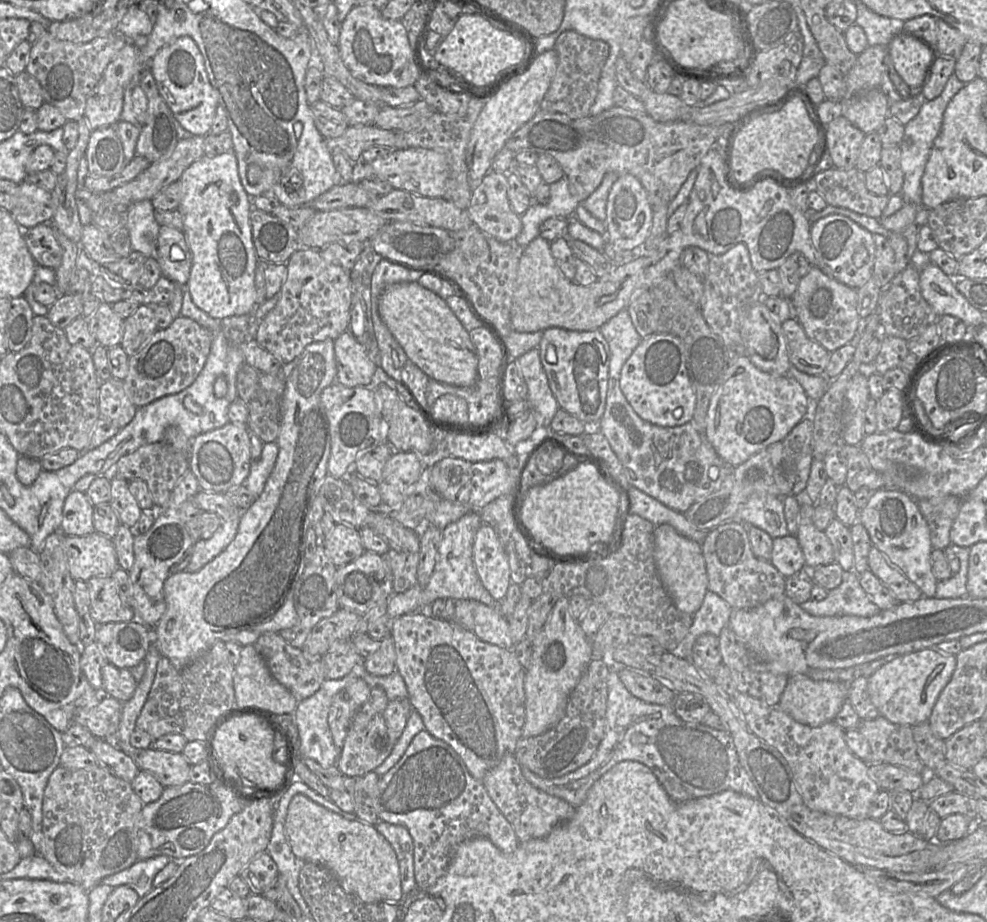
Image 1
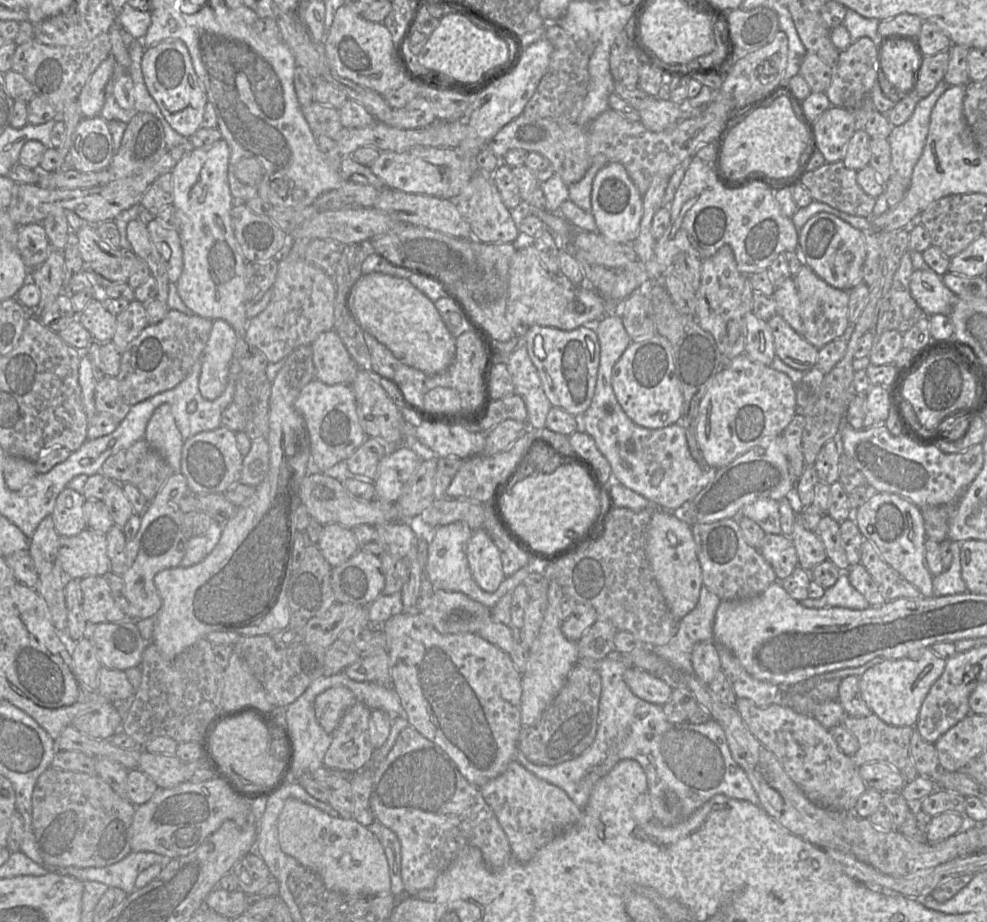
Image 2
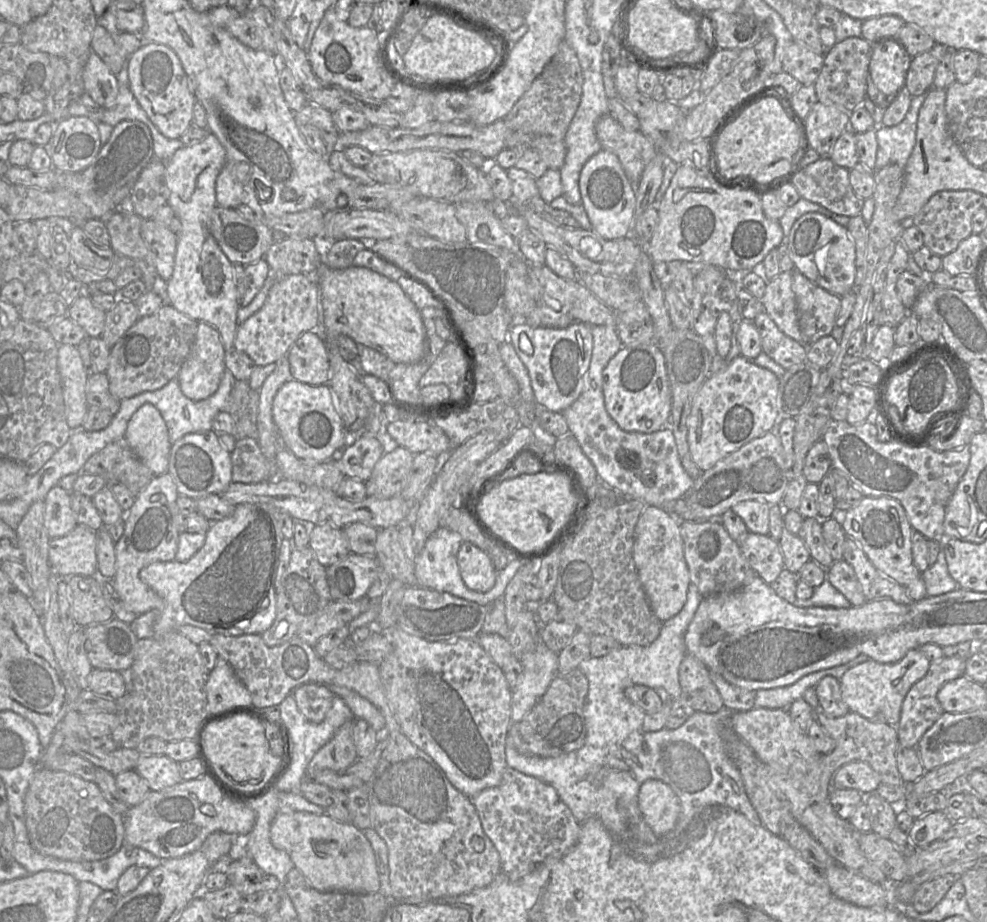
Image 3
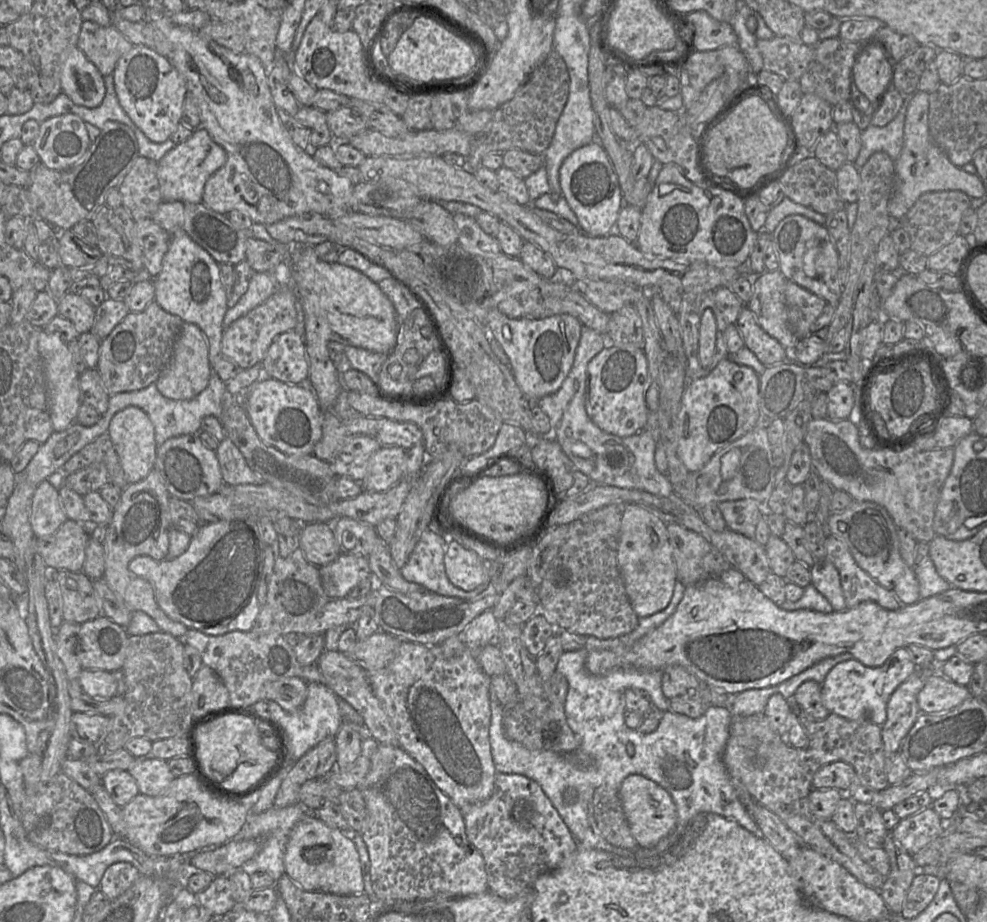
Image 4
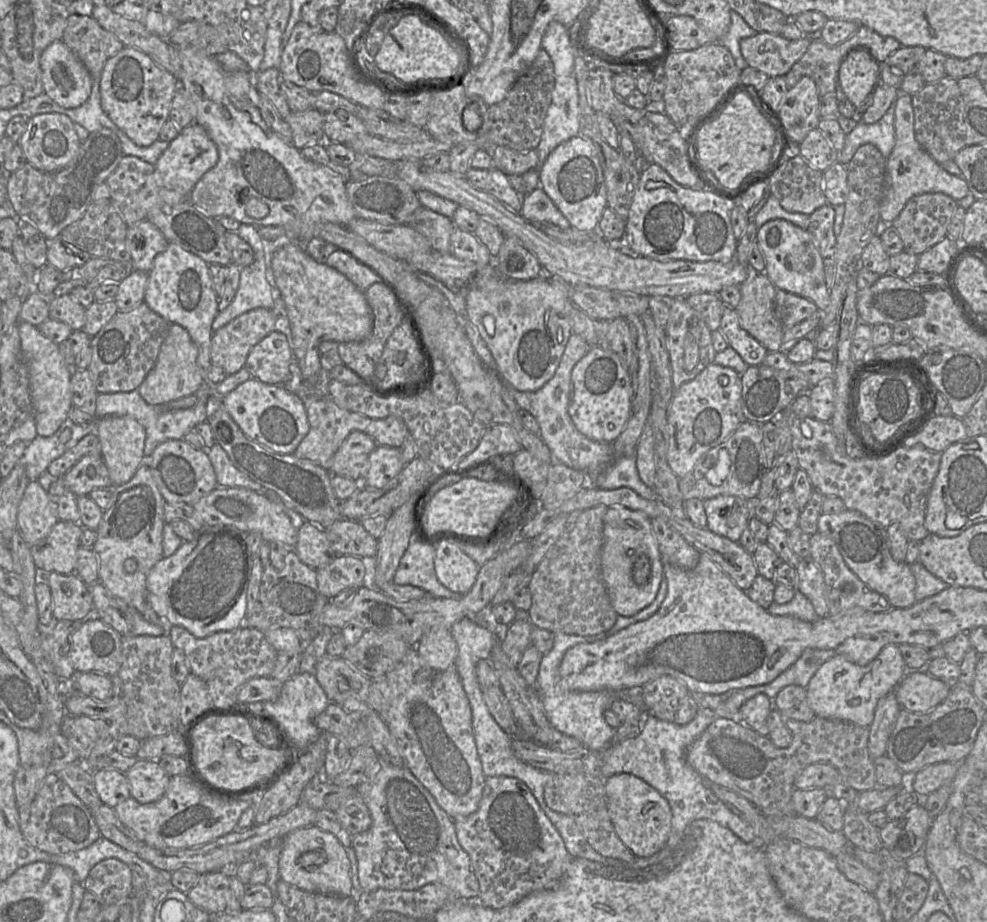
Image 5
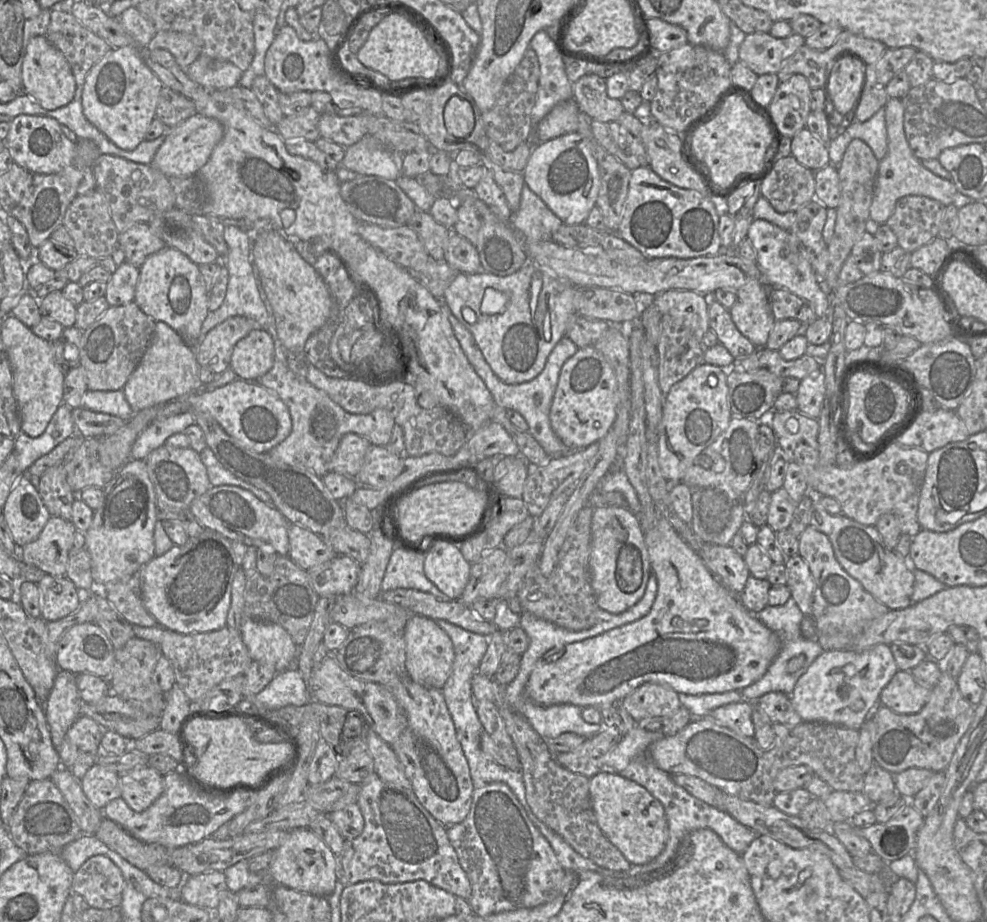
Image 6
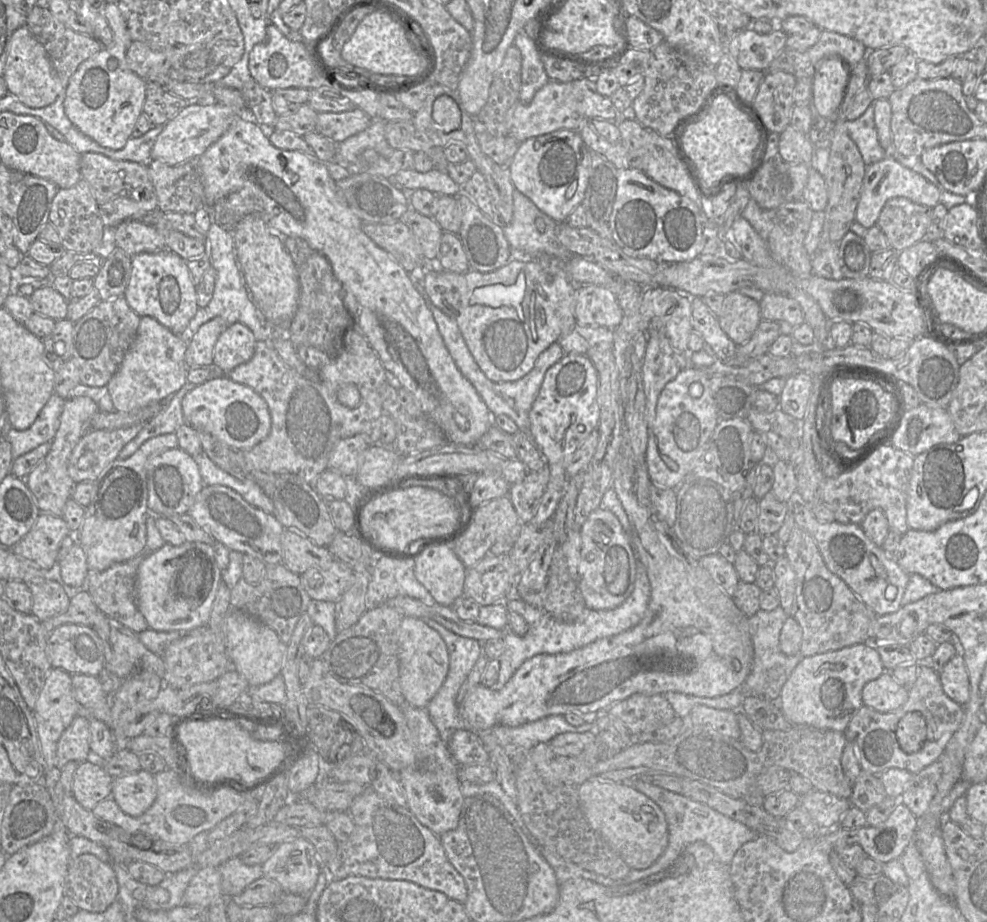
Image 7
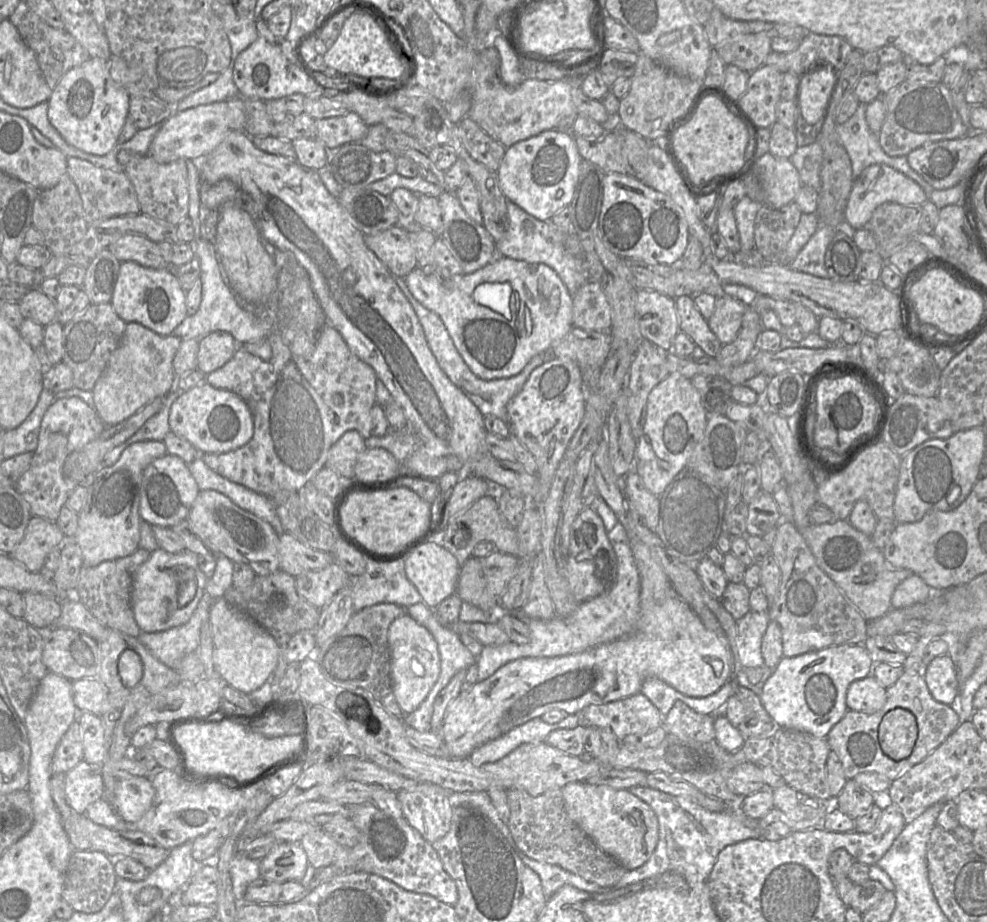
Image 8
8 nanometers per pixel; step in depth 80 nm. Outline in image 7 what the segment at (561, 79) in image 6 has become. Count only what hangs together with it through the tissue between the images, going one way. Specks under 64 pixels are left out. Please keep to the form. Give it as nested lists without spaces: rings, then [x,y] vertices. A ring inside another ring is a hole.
[[[525,32],[517,34],[513,46],[516,46],[522,55],[520,99],[522,103],[528,104],[535,93],[550,81],[542,58],[551,55],[545,51],[539,36],[532,39]]]

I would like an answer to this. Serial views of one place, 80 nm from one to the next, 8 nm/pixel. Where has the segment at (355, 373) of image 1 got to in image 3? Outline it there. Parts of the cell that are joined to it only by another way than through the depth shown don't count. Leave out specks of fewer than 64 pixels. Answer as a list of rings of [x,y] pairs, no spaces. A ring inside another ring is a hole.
[[[316,331],[301,335],[286,355],[293,380],[311,385],[327,384],[330,376],[329,349]]]

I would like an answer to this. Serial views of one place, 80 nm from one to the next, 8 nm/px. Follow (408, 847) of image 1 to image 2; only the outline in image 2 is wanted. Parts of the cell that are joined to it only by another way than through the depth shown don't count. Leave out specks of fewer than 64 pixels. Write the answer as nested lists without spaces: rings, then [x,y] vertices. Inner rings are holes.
[[[374,821],[368,828],[377,837],[384,848],[389,865],[391,894],[395,897],[403,894],[404,886],[401,878],[401,844],[397,835],[378,821]]]

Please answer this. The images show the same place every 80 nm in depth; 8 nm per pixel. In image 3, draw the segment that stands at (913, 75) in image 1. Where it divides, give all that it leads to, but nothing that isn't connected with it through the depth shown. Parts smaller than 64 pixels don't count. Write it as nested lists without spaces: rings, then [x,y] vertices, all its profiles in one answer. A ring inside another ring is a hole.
[[[895,39],[872,45],[869,75],[877,89],[886,95],[899,93],[905,85],[912,57]]]

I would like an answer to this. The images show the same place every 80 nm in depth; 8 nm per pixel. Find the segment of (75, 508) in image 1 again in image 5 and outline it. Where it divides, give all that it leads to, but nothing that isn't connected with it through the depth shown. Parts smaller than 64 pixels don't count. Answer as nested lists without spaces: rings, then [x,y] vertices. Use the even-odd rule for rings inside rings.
[[[37,481],[28,484],[19,504],[17,531],[23,541],[32,546],[46,537],[59,521],[55,503]]]

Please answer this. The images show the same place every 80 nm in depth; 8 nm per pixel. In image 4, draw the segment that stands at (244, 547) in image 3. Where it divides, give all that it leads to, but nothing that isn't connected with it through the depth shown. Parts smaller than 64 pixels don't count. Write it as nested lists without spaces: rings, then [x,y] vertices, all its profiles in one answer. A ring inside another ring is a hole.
[[[268,517],[204,523],[192,537],[187,550],[175,559],[156,561],[149,556],[135,557],[129,570],[147,580],[155,591],[161,610],[173,621],[206,635],[223,635],[235,631],[251,631],[266,602],[270,580],[278,554],[278,533]]]

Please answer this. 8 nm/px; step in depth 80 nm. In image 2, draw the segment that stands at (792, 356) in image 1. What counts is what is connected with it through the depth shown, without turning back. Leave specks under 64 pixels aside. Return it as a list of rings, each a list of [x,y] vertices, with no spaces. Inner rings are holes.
[[[778,315],[768,319],[767,324],[773,335],[776,358],[799,371],[815,368],[818,348],[807,342]]]

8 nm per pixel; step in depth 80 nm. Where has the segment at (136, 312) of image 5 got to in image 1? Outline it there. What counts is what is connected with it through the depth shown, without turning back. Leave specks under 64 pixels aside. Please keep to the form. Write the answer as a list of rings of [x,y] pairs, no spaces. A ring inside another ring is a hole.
[[[182,315],[167,328],[158,329],[139,352],[129,357],[129,371],[123,381],[131,402],[139,408],[189,387],[207,361],[212,340],[209,330]]]

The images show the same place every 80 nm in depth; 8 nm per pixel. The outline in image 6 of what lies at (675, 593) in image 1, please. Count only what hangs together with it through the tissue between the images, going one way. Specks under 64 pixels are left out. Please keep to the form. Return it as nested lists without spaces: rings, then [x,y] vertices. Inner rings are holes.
[[[626,506],[598,507],[592,516],[591,535],[589,571],[597,605],[608,613],[620,614],[641,600],[652,576],[640,519]]]

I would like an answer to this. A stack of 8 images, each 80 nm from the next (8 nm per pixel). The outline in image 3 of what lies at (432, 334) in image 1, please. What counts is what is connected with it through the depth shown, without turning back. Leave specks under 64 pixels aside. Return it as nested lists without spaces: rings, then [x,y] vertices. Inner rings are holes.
[[[322,264],[316,271],[320,293],[320,325],[312,331],[325,337],[326,342],[332,342],[335,336],[346,335],[358,345],[383,353],[394,363],[415,363],[424,359],[426,335],[421,314],[397,282],[364,267],[334,270]]]

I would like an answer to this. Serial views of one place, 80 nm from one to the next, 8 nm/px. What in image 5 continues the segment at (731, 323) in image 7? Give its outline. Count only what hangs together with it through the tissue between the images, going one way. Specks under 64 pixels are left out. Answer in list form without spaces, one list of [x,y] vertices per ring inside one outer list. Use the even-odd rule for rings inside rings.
[[[763,272],[755,276],[751,275],[740,285],[741,300],[734,309],[741,327],[768,351],[785,352],[787,344],[783,344],[782,340],[784,325],[775,309],[776,290],[777,288]]]

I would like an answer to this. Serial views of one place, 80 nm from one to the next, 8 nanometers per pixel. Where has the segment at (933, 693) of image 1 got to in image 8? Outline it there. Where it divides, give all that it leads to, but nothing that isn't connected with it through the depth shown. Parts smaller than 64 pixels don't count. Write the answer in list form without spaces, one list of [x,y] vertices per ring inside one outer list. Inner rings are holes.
[[[863,644],[827,647],[793,657],[783,657],[763,684],[761,704],[780,728],[825,738],[849,711],[846,695],[850,684],[871,675],[875,661]]]

